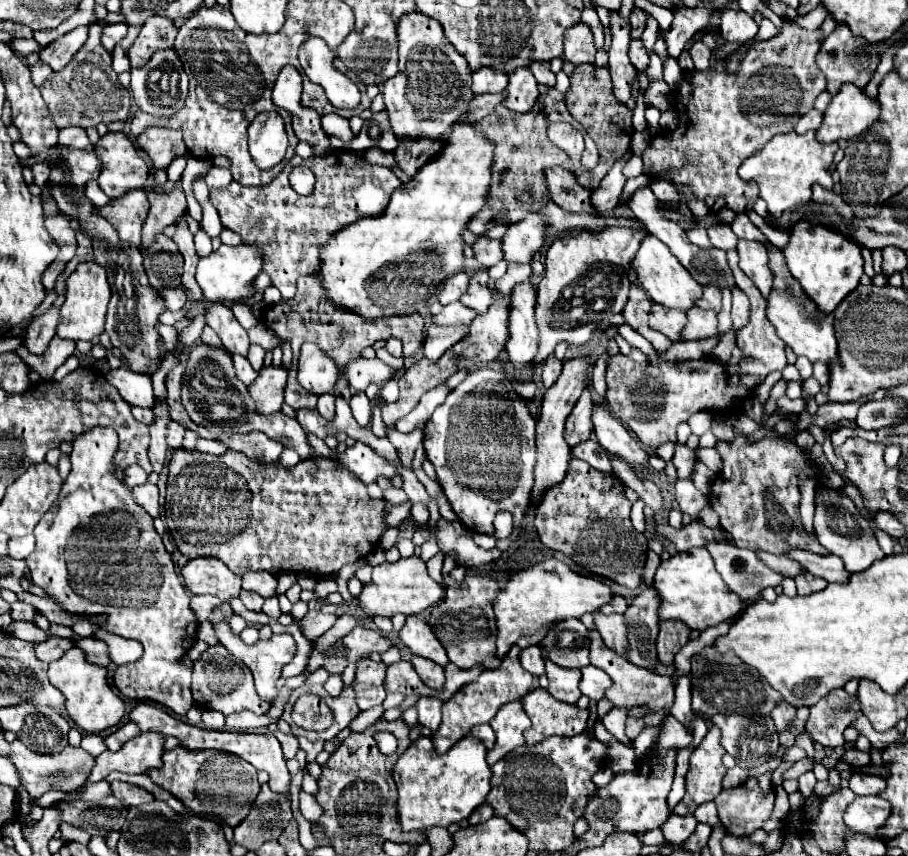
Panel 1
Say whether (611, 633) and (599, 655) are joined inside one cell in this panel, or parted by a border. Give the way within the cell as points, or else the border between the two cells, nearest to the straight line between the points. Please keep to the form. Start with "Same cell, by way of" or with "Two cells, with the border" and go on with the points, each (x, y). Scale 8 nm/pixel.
Two cells, with the border (596, 630), (602, 636), (606, 647), (627, 659)

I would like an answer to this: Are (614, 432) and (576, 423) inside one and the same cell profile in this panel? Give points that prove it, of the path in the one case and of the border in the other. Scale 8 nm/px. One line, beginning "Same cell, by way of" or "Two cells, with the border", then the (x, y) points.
Two cells, with the border (593, 437), (594, 424), (591, 422), (591, 416), (595, 404), (597, 402)

